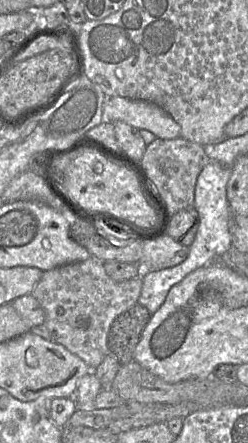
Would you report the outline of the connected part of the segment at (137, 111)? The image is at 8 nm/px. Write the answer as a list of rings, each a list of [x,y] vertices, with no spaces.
[[[106,97],[102,122],[123,121],[136,129],[146,129],[160,139],[181,137],[180,125],[160,106],[144,100]]]

